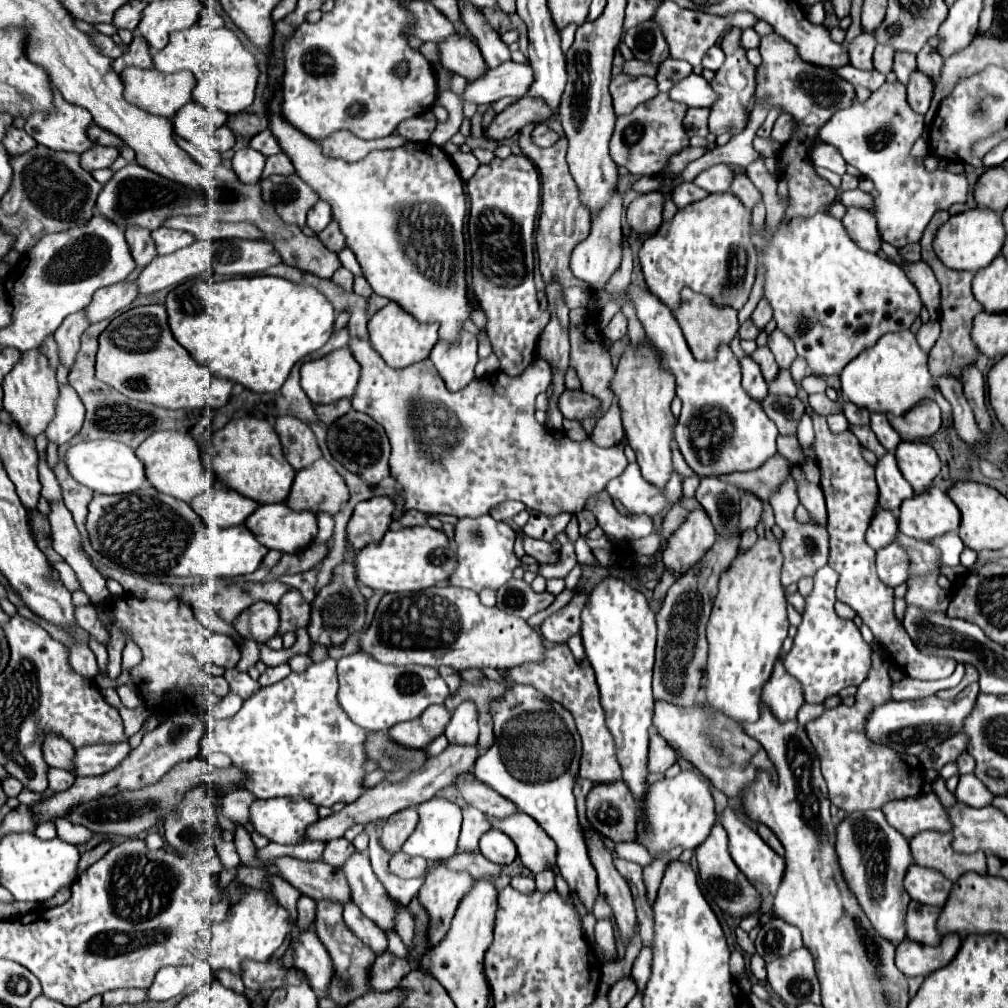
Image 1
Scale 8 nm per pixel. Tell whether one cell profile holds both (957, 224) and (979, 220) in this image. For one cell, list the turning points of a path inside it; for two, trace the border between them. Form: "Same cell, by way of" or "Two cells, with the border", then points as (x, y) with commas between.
Same cell, by way of (968, 228)

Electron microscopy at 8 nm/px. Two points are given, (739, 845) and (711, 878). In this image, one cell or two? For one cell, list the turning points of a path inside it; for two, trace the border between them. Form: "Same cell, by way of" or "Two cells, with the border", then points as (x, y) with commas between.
Two cells, with the border (719, 820), (726, 830), (729, 852), (734, 863), (740, 868), (742, 873), (746, 874), (746, 877), (753, 886), (757, 886), (758, 889)

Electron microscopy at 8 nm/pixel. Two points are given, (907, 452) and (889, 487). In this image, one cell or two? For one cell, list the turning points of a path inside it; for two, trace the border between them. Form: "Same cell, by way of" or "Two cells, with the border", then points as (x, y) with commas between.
Two cells, with the border (893, 452), (902, 475), (908, 480), (915, 494)

